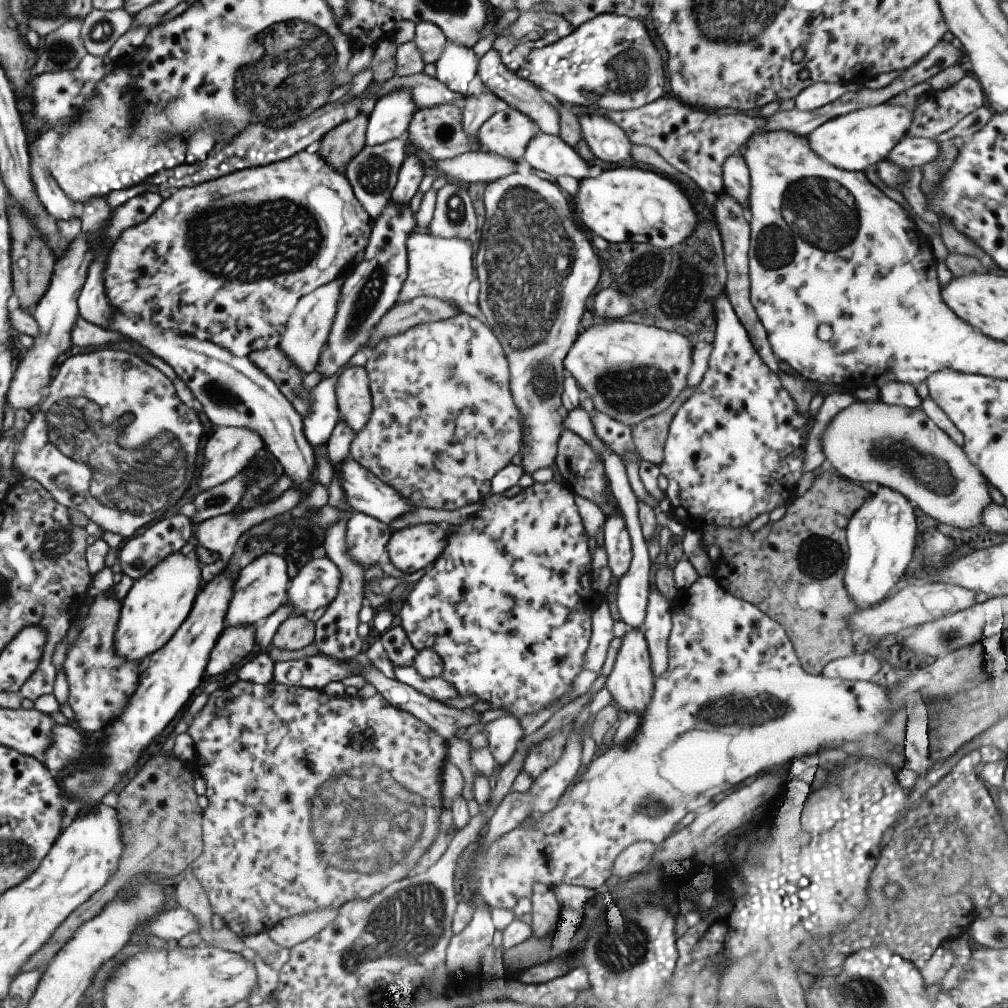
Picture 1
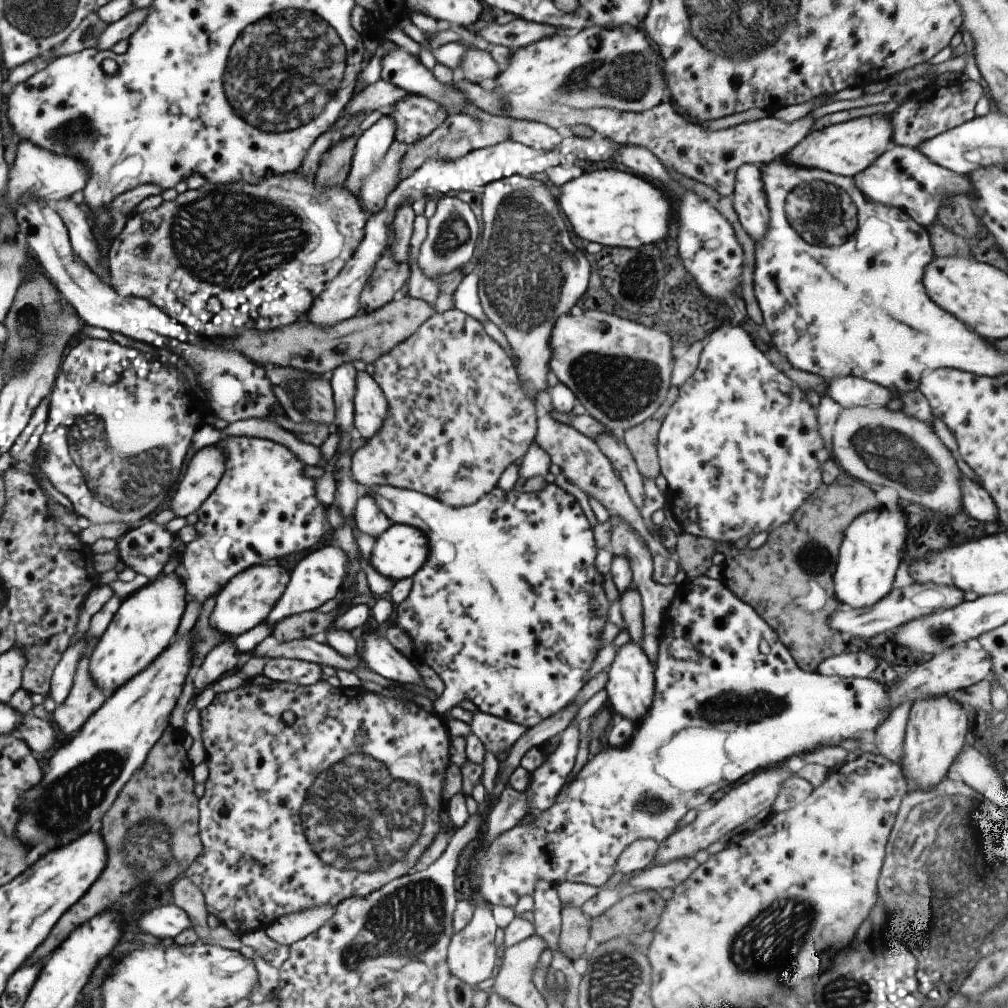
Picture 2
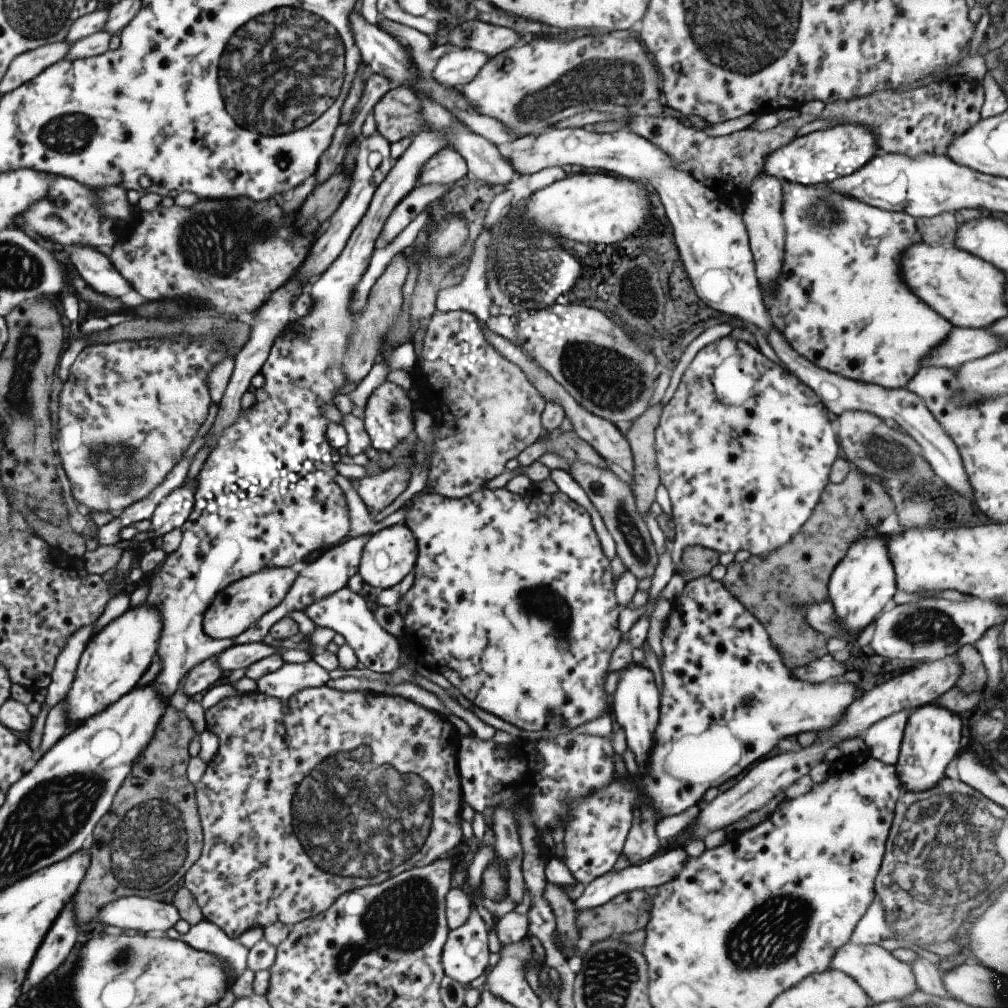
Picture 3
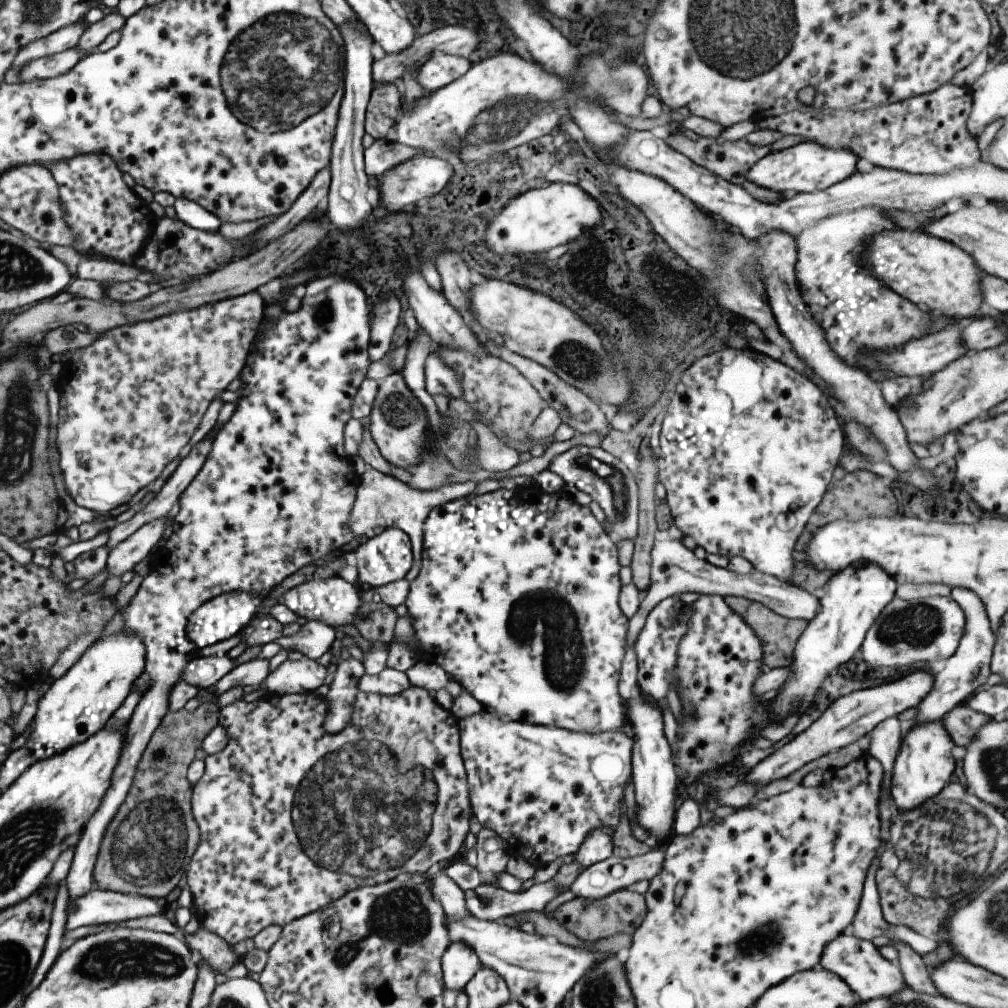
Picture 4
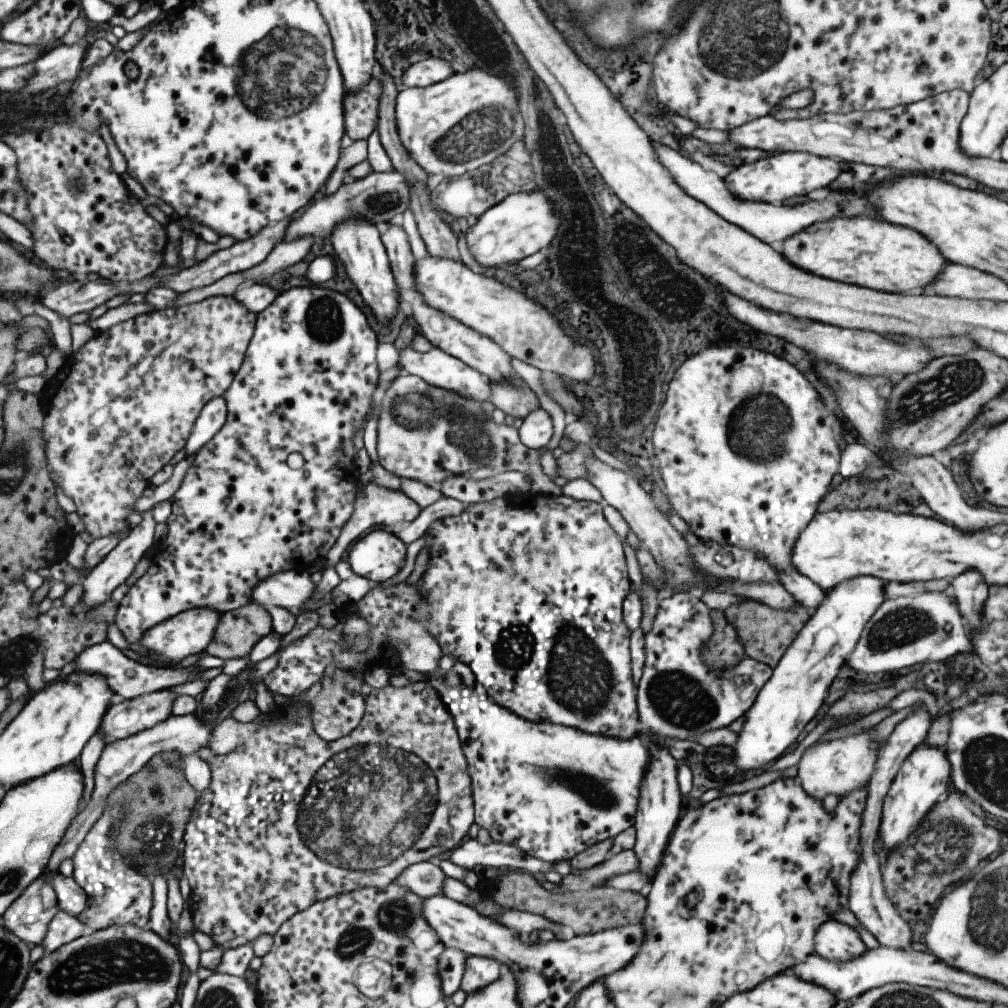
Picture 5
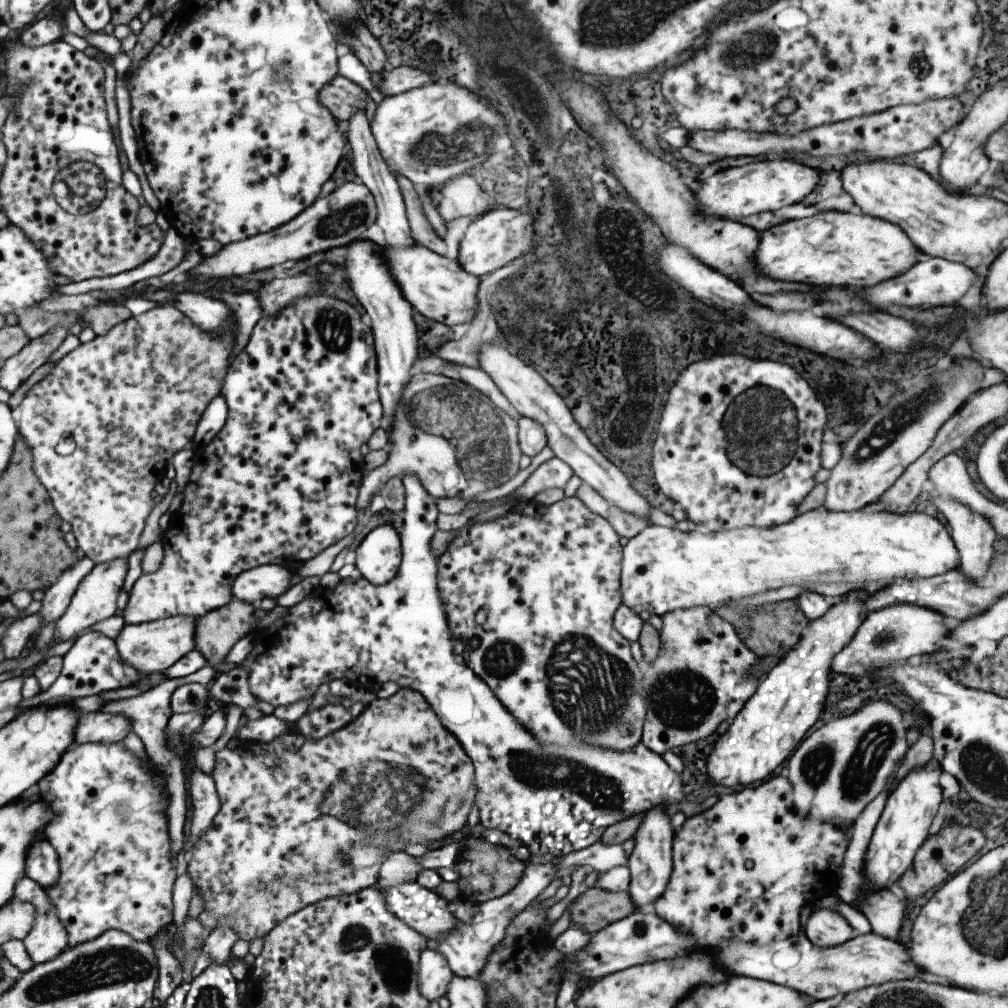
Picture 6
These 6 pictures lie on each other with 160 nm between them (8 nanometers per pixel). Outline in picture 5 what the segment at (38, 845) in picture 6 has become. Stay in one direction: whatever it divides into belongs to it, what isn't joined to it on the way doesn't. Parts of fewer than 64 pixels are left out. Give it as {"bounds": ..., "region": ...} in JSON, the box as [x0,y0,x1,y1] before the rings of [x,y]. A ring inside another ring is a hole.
{"bounds":[39,868,88,917],"region":[[[46,868],[39,877],[45,877],[50,882],[56,894],[58,908],[63,912],[78,917],[88,906],[88,896],[72,878],[65,878],[59,872],[53,875]]]}

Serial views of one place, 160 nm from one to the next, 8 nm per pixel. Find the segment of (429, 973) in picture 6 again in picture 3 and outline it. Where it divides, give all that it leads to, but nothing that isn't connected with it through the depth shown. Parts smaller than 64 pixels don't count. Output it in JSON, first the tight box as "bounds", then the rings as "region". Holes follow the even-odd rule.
{"bounds":[440,906,492,987],"region":[[[475,906],[465,924],[451,929],[444,942],[440,963],[445,976],[469,987],[471,980],[487,974],[492,956],[487,949],[487,930]]]}

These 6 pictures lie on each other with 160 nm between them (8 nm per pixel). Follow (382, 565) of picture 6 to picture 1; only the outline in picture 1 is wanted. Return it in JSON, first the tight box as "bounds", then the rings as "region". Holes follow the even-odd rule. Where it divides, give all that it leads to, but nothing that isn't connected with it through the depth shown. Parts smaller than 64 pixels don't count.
{"bounds":[384,523,447,572],"region":[[[437,523],[408,526],[391,533],[384,560],[401,572],[415,572],[434,562],[445,548],[447,537],[445,526]]]}

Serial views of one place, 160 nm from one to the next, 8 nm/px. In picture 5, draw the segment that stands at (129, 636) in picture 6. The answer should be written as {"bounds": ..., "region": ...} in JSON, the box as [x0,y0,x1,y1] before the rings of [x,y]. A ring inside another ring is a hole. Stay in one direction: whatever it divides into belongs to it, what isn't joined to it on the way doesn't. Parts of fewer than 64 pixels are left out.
{"bounds":[140,607,220,660],"region":[[[207,607],[189,609],[163,622],[151,627],[143,633],[140,643],[145,648],[175,660],[175,658],[185,658],[189,654],[197,654],[204,651],[204,648],[211,642],[215,629],[219,622],[220,613],[215,609]]]}

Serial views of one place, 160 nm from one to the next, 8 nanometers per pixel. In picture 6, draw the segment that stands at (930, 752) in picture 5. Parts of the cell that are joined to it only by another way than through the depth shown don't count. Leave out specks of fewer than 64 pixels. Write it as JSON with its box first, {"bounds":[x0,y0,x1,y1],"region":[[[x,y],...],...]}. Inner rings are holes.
{"bounds":[864,766,942,889],"region":[[[925,766],[910,770],[885,799],[864,856],[864,883],[868,884],[866,889],[894,889],[896,880],[909,868],[915,851],[934,828],[932,820],[942,800],[941,787],[937,783],[942,770],[939,766],[929,771],[924,768]]]}

